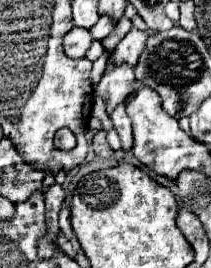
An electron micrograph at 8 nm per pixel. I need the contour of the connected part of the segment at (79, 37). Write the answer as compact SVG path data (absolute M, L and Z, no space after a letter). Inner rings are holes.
M71 28L71 32L65 34L63 40L65 54L71 58L85 58L89 46L91 46L91 32L85 28Z

